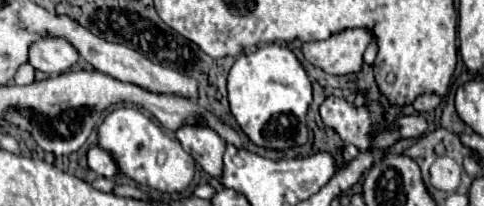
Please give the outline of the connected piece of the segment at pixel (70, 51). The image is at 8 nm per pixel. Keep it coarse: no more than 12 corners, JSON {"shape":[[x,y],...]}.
{"shape":[[43,36],[29,48],[29,64],[61,74],[79,62],[69,40]]}

